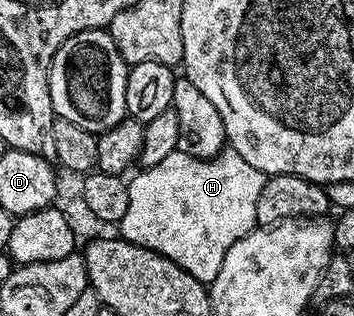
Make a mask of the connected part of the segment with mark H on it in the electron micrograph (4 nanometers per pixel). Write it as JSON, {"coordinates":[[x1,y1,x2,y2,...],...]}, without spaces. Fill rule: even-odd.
{"coordinates":[[227,147,223,152,217,154,216,157,210,157,208,161,202,161,196,157,190,157,178,151,171,153,165,159,161,159,161,163,157,163,151,169,140,168,139,174,135,178,127,181,129,187,129,207,125,210,125,215,117,222,117,229,123,235,135,235,131,233,147,233,145,244,148,249,165,253,172,259,177,259,179,265,185,271,189,271,189,275,193,275,193,279,209,283,213,279,217,279,217,271,221,271,221,263,225,260,225,251,229,251,229,247,233,247,233,243,237,243,237,239,241,239,246,233,251,232,257,225,257,195,261,195,261,187,265,180,265,174,257,171,257,167,249,167,249,163,245,163,245,159,241,159,241,155,237,155,234,149]]}

